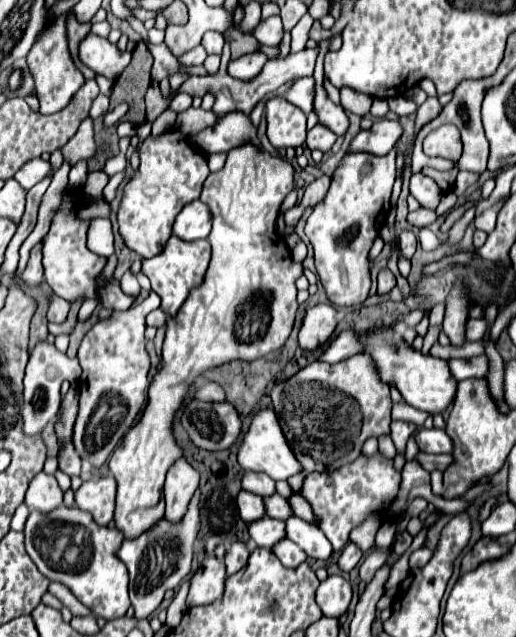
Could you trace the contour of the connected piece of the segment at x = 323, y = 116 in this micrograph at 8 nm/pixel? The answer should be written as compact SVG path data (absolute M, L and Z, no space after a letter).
M324 39L319 43L320 51L315 64L315 100L313 100L313 112L317 112L319 124L327 126L333 130L337 136L343 136L349 128L349 120L345 116L345 110L337 104L333 104L325 92L323 86L324 76L324 57L328 53L330 39Z

